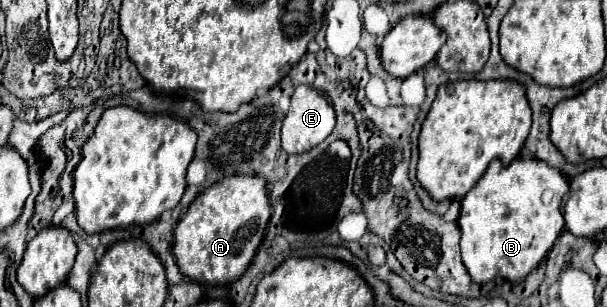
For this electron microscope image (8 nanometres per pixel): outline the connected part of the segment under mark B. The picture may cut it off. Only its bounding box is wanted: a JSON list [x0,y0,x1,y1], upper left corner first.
[458,157,570,283]

